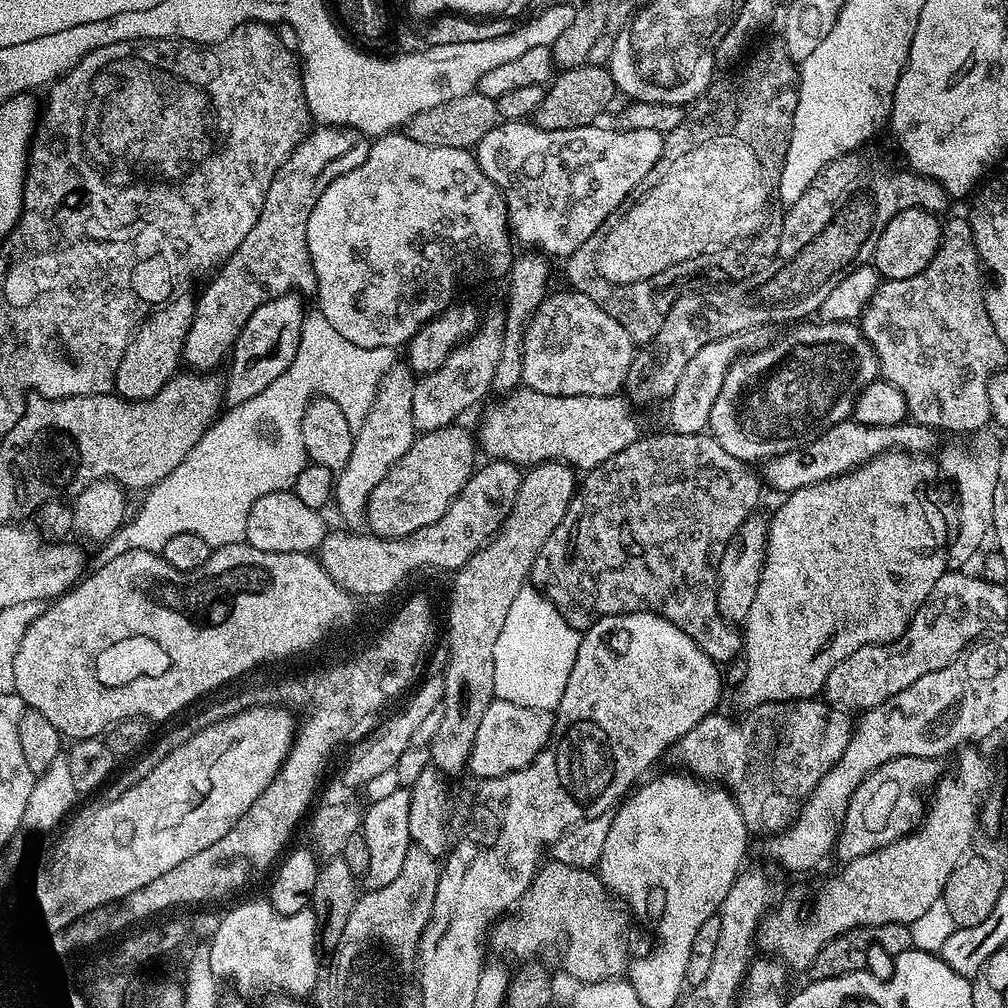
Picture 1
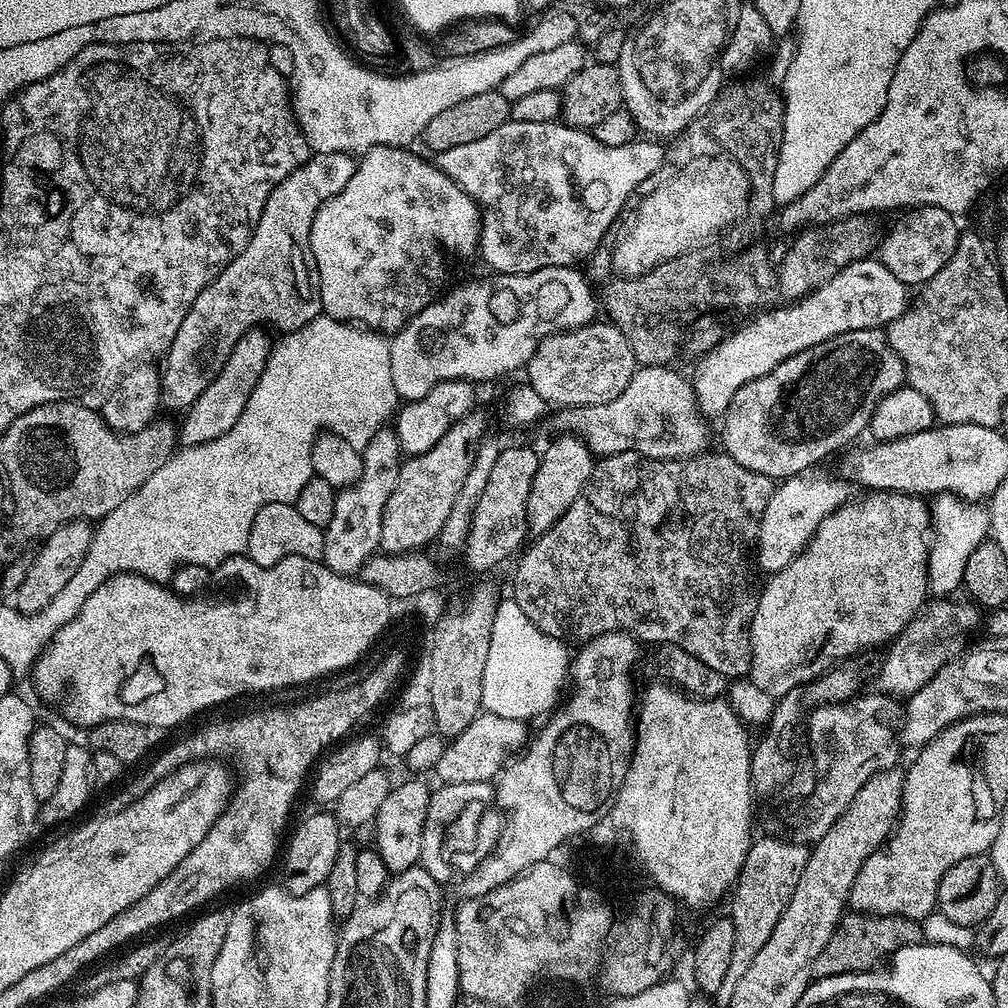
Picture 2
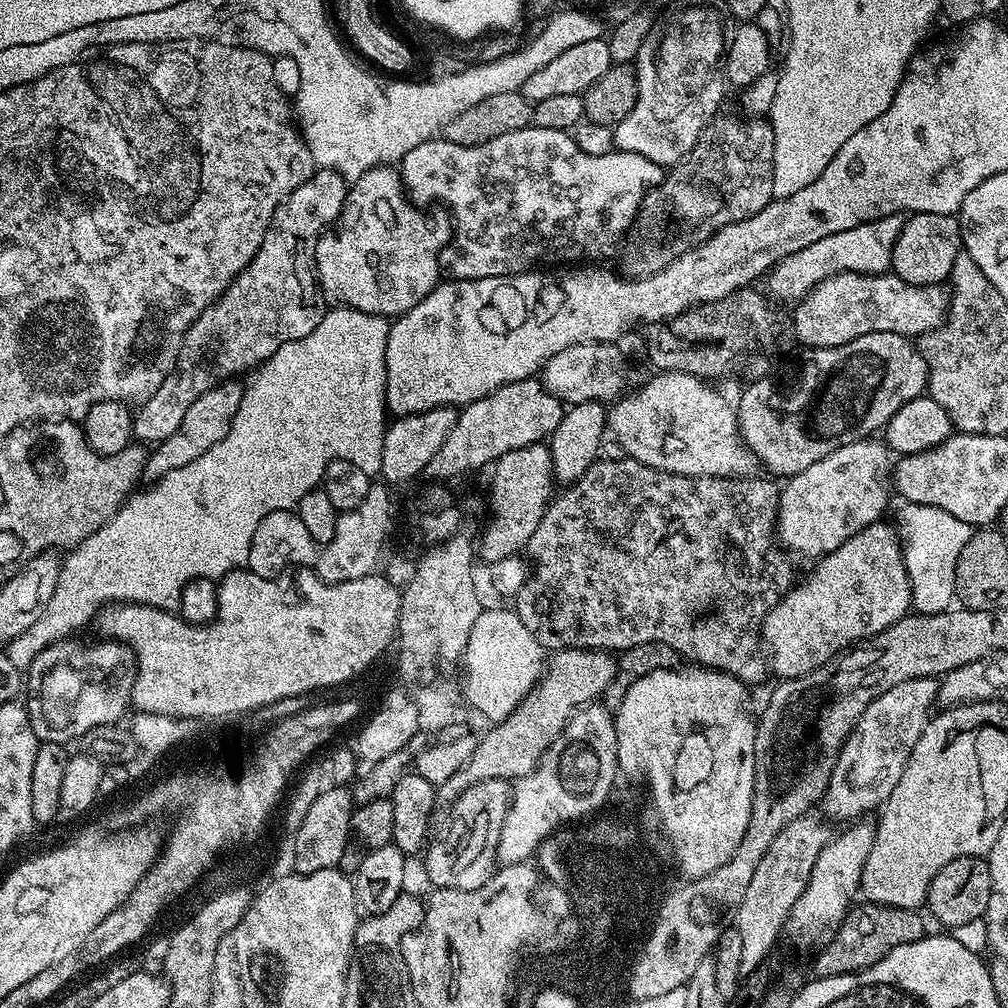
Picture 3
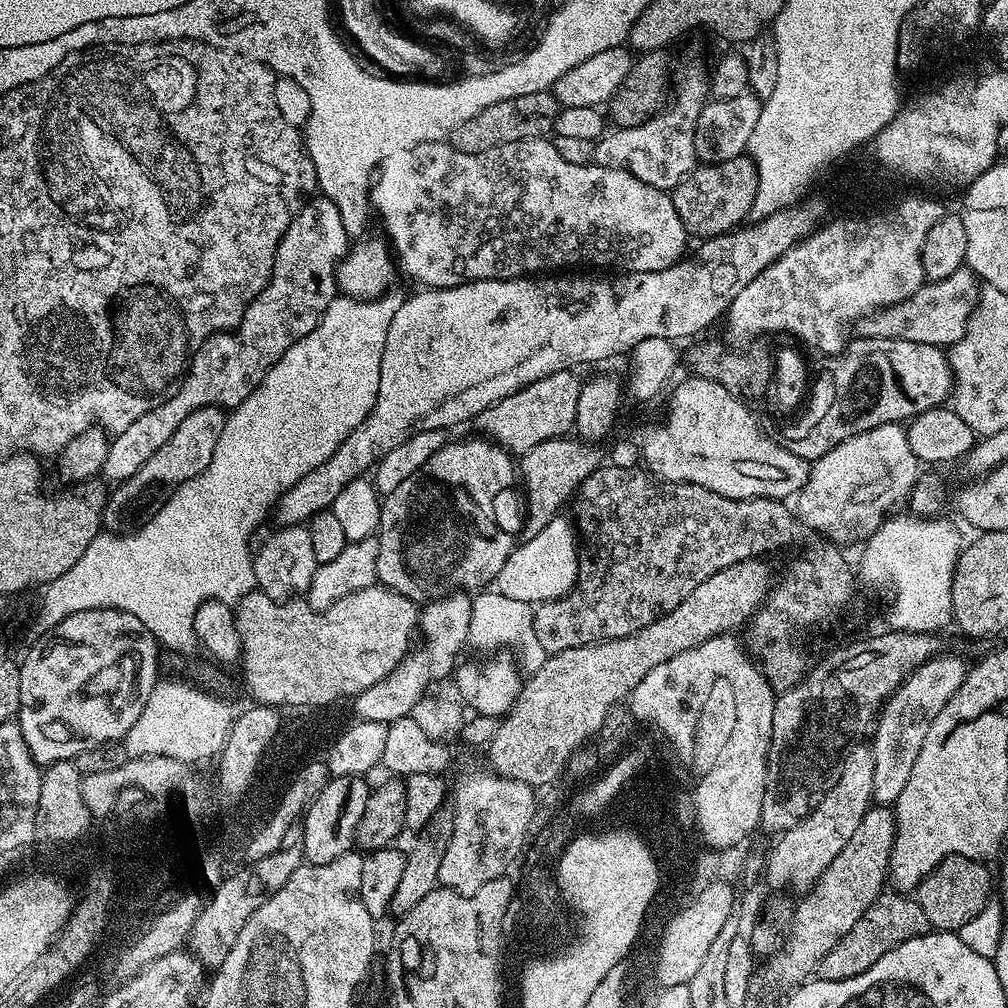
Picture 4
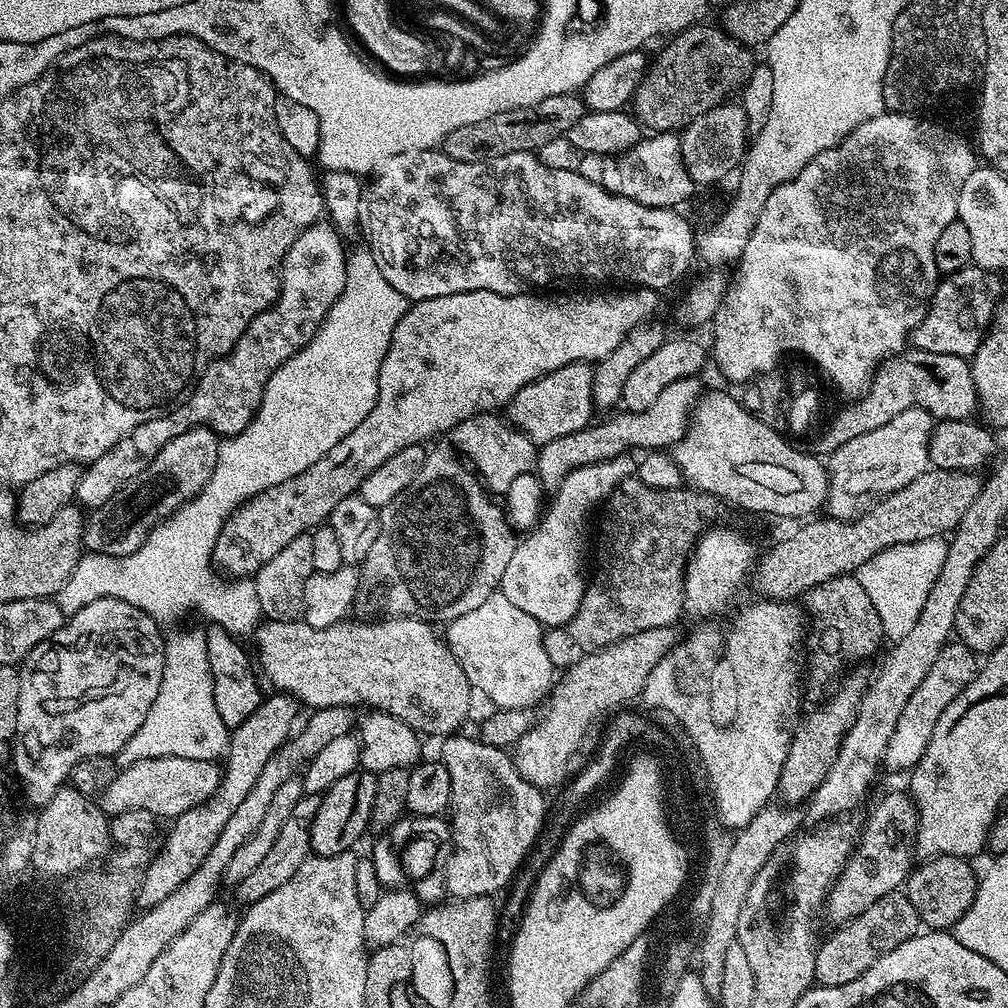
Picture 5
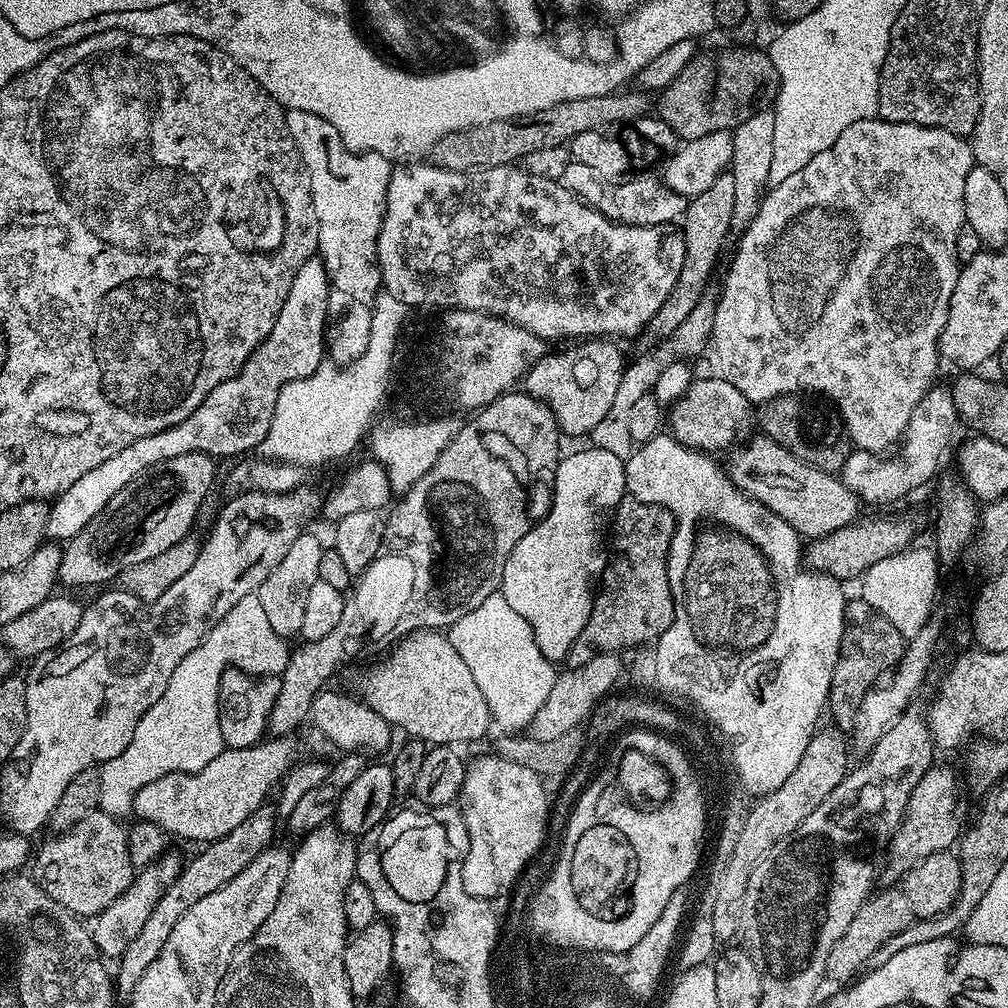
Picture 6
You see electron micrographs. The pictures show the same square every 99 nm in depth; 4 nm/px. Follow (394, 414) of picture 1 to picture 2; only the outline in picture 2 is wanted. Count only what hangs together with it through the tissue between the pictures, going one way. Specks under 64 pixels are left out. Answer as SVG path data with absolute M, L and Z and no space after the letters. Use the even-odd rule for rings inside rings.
M388 426L380 428L378 434L374 434L374 438L370 438L368 445L362 449L362 455L364 457L364 469L358 478L358 482L350 488L339 489L336 493L334 514L324 533L323 554L321 556L322 562L328 568L336 573L351 576L355 575L361 566L364 565L365 561L375 555L377 549L380 548L382 510L386 510L386 498L390 498L390 494L394 494L394 482L398 482L399 467L402 463L400 443L395 431Z

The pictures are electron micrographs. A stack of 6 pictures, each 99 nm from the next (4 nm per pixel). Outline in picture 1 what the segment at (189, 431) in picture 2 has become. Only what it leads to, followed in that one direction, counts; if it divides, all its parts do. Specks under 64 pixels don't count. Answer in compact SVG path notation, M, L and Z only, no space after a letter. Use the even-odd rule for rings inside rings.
M296 294L279 296L254 310L250 318L246 318L246 326L238 334L232 344L230 359L227 361L228 377L222 380L224 399L235 406L254 398L274 382L294 362L294 354L298 348L302 322L306 315L306 307Z

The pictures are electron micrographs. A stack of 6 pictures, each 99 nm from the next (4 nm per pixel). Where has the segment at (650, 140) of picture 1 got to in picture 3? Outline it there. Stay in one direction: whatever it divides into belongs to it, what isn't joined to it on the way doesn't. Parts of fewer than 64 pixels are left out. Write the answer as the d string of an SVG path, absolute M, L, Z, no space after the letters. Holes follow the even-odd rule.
M531 126L522 130L512 130L510 134L498 134L498 138L490 138L490 142L482 142L478 146L458 146L454 142L443 138L430 138L414 150L405 154L399 161L398 171L404 182L404 190L408 193L413 204L428 206L431 200L441 200L450 209L452 222L452 238L450 247L446 252L446 260L452 263L451 275L457 280L481 280L487 276L515 276L517 272L527 272L533 267L535 260L576 260L572 262L584 262L589 256L589 261L596 262L603 252L608 252L620 240L624 231L635 225L636 217L640 211L644 197L653 188L660 187L660 181L664 179L666 172L661 165L650 162L650 158L642 158L642 154L633 152L621 152L613 150L606 154L586 154L576 144L575 139L568 132L562 130L546 130L545 128L533 128Z

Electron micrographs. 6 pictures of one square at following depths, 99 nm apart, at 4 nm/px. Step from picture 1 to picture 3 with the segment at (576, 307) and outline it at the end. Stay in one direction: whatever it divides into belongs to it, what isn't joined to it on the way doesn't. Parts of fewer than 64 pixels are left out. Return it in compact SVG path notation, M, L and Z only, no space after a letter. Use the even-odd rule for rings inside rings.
M615 343L575 344L566 350L558 350L558 354L551 356L542 369L545 390L568 406L595 400L615 401L625 391L624 356L616 347Z

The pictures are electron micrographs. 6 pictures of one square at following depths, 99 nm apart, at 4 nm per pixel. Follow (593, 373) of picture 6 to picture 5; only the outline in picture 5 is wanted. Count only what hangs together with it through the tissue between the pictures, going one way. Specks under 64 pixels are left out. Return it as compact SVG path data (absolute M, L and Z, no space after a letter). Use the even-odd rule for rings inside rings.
M588 362L567 364L522 386L506 405L506 416L512 427L520 429L537 446L589 427L594 415L592 369L593 365Z

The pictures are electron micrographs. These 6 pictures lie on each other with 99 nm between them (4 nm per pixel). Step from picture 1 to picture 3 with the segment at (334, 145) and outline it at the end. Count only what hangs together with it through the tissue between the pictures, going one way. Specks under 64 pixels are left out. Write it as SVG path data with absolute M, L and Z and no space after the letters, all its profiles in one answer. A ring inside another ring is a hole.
M320 168L276 208L258 254L254 254L254 258L236 275L228 289L198 314L196 321L186 330L178 350L176 368L164 379L162 386L154 390L152 397L145 404L139 405L132 420L132 435L141 445L155 446L170 438L170 434L182 426L186 410L190 410L190 406L196 399L202 398L206 390L223 384L225 380L243 377L243 372L251 373L268 361L278 346L306 338L306 334L310 334L310 330L322 322L326 301L320 287L320 278L316 275L316 244L325 231L340 219L348 189L344 177L331 172L329 168Z

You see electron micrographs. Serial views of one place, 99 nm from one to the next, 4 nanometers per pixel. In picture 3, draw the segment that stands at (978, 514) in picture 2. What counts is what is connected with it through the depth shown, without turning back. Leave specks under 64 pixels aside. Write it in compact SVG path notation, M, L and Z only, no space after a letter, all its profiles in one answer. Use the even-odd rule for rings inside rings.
M909 503L902 506L897 525L902 541L904 564L911 582L913 607L921 615L947 611L956 598L957 562L960 552L974 533L972 526L954 518L940 507Z

